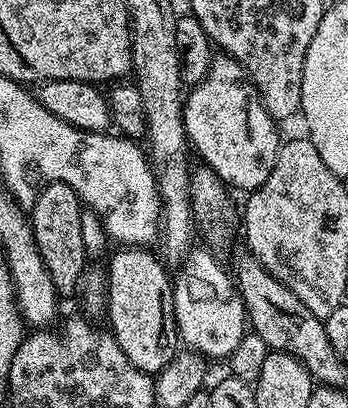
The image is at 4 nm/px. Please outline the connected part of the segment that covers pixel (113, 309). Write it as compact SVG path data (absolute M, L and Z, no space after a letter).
M122 247L110 261L106 274L106 313L110 317L109 332L114 334L120 351L140 371L156 375L174 358L180 348L180 317L174 314L174 285L170 282L167 266L146 247Z

